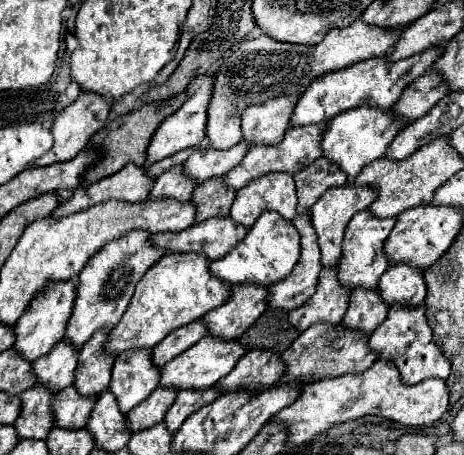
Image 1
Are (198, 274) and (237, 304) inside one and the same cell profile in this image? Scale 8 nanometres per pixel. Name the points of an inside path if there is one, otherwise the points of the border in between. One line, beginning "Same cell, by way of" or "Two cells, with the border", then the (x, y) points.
Two cells, with the border (203, 319), (207, 312), (211, 312), (211, 310), (219, 308), (219, 306), (227, 302), (232, 294), (232, 285)

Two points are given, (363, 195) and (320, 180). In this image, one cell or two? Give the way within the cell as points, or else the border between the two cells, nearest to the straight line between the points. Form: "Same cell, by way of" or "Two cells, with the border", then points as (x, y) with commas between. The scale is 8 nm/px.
Two cells, with the border (310, 211), (313, 204), (329, 188), (342, 186), (348, 181)

